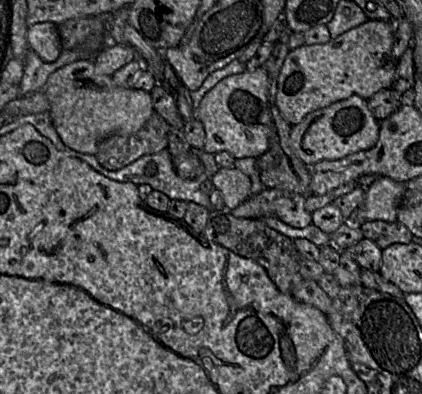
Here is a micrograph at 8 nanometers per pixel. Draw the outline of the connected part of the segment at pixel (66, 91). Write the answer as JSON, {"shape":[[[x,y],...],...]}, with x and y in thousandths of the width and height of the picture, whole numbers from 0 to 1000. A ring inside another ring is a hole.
{"shape":[[[220,152],[178,155],[140,173],[114,195],[95,231],[116,259],[116,292],[147,360],[161,376],[209,393],[225,393],[237,358],[249,350],[322,338],[365,287],[355,234],[277,218],[263,193],[225,180]]]}

